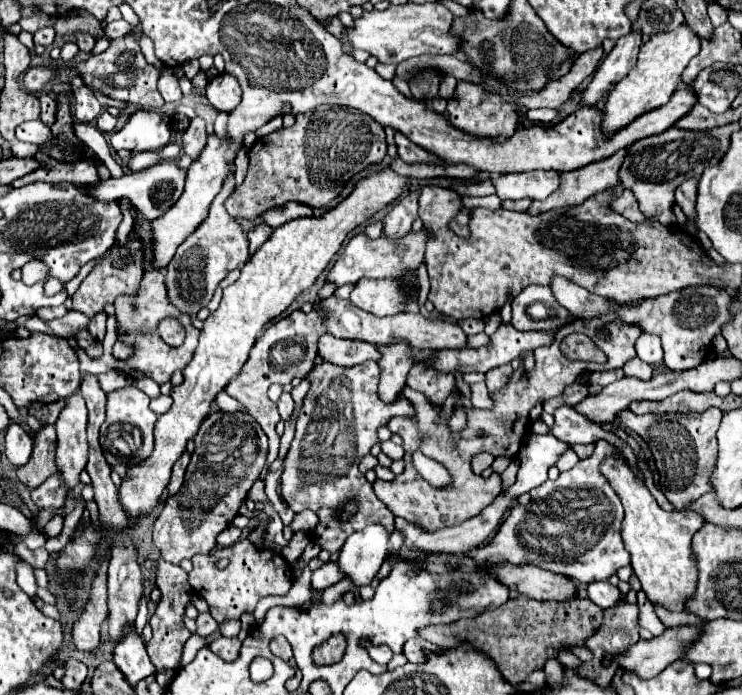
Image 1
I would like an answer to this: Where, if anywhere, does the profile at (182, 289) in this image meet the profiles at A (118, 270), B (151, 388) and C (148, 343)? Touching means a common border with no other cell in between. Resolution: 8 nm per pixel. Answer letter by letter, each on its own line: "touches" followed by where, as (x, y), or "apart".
A: apart
B: apart
C: touches (169, 298)

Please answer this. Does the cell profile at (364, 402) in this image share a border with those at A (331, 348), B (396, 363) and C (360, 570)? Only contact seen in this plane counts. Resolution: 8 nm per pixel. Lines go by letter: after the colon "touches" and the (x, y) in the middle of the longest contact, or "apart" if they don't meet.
A: touches (347, 366)
B: touches (377, 388)
C: touches (364, 527)

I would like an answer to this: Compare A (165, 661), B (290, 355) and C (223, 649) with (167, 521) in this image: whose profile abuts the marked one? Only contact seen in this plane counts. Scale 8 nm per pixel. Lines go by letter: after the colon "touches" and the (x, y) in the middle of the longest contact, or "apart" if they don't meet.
A: touches (169, 561)
B: touches (259, 425)
C: apart

